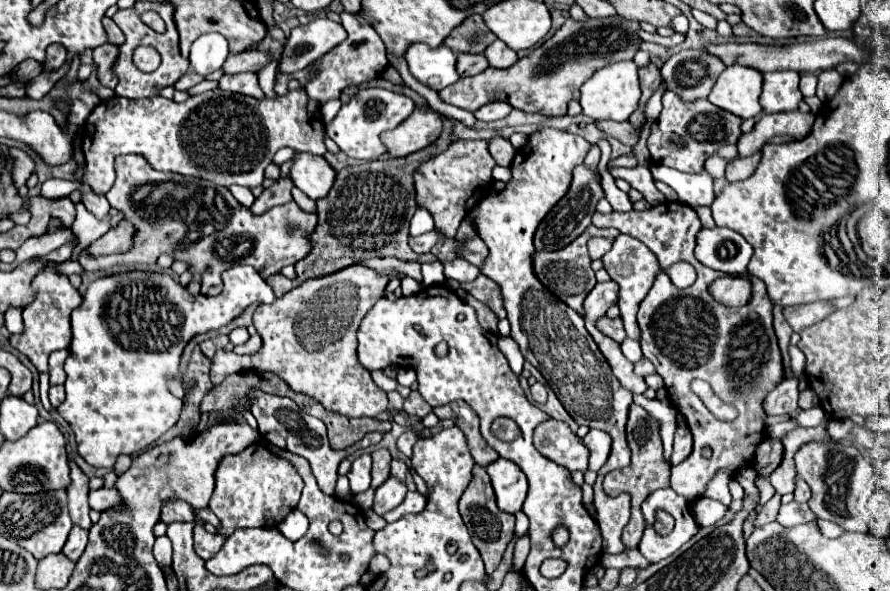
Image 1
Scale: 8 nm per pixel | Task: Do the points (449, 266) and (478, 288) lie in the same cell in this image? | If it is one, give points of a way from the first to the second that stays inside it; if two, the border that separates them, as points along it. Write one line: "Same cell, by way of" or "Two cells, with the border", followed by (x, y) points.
Two cells, with the border (445, 280), (456, 280), (460, 283), (467, 283), (473, 281), (474, 279), (476, 279), (476, 277), (478, 277), (478, 275), (481, 274)

